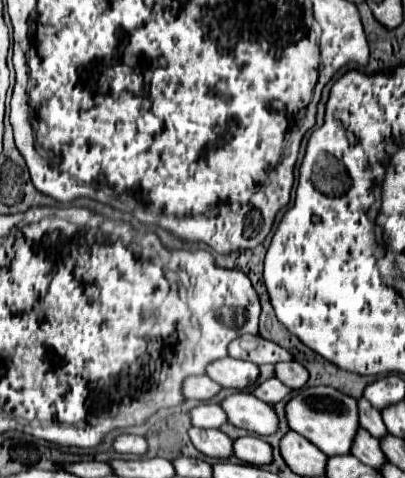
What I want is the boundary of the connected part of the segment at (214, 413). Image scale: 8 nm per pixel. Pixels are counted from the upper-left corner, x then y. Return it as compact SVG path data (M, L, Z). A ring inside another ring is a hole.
M202 403L194 407L190 411L190 417L192 417L192 425L200 429L220 429L228 421L228 417L224 415L224 409L212 403Z

